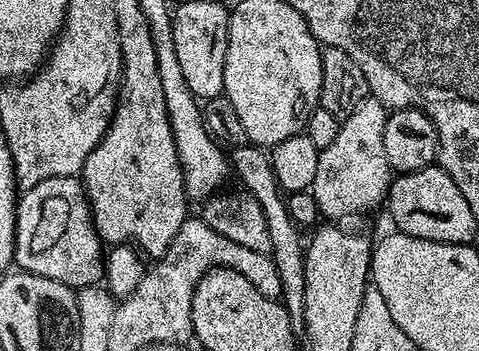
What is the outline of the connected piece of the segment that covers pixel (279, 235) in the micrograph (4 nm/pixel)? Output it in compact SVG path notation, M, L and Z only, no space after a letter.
M246 143L242 147L231 147L228 157L233 175L238 175L238 180L242 183L239 185L249 192L252 198L256 198L256 202L260 202L260 210L264 210L264 218L268 222L268 236L272 238L270 252L276 262L276 280L277 283L282 283L280 302L286 308L287 314L290 315L292 330L295 334L305 333L304 262L306 261L306 249L300 236L302 234L290 217L290 210L286 206L286 196L276 182L276 174L272 170L270 157L263 149L251 143Z

